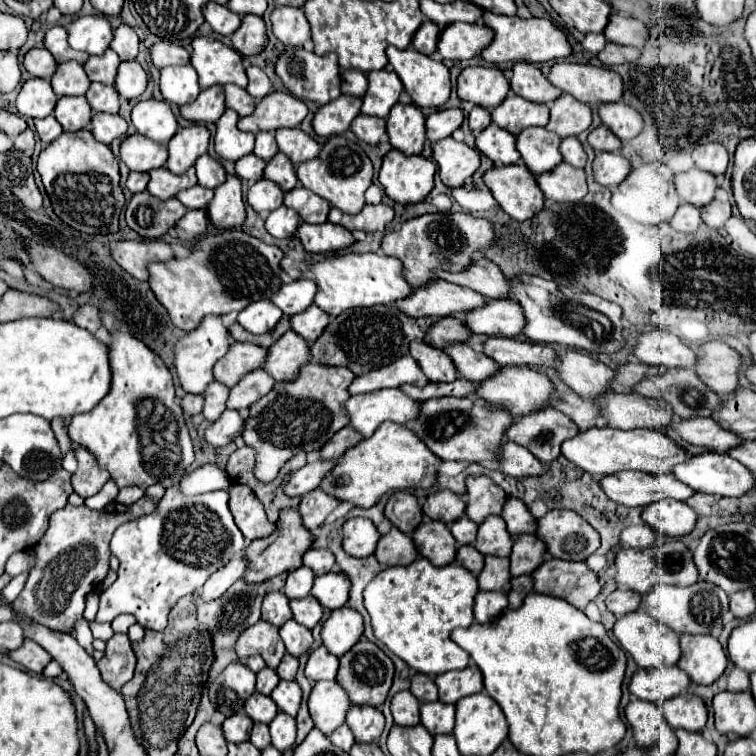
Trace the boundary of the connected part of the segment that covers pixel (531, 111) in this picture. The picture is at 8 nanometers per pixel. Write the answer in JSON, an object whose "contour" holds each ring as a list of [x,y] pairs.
{"contour":[[[509,92],[509,96],[491,112],[491,120],[511,134],[519,134],[529,126],[545,126],[549,122],[549,106],[523,100]]]}

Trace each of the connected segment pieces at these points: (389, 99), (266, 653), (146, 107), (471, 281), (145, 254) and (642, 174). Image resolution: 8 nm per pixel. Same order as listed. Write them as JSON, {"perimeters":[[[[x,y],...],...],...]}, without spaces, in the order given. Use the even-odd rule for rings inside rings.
{"perimeters":[[[[377,70],[369,76],[369,90],[363,96],[361,112],[367,116],[385,118],[393,104],[399,100],[399,94],[403,92],[403,84],[395,72],[389,70]]],[[[259,620],[257,624],[249,626],[247,630],[243,630],[243,634],[237,640],[237,656],[241,658],[249,658],[249,656],[263,656],[263,660],[267,662],[267,666],[271,670],[275,670],[285,654],[285,644],[279,636],[279,628]]],[[[141,100],[131,112],[131,120],[139,134],[161,144],[167,144],[177,132],[175,114],[163,100]]],[[[479,256],[473,266],[469,266],[465,272],[439,272],[439,278],[459,284],[459,286],[467,286],[473,288],[475,292],[483,294],[485,298],[507,298],[511,292],[511,280],[501,272],[499,266],[495,266],[495,262],[491,262],[485,256]]],[[[125,240],[111,244],[113,258],[123,270],[137,280],[147,280],[147,266],[151,262],[167,262],[175,254],[165,240]]],[[[651,162],[651,164],[643,164],[639,168],[635,168],[625,182],[621,182],[617,188],[613,188],[613,206],[623,212],[625,216],[633,218],[635,222],[653,226],[659,222],[669,222],[679,206],[679,196],[675,190],[675,182],[673,182],[673,172],[661,164],[661,162]]]]}

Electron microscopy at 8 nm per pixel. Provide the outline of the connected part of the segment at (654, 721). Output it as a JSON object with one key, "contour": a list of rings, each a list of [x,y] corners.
{"contour":[[[631,700],[625,708],[625,718],[633,728],[633,736],[639,748],[653,746],[657,738],[657,728],[661,722],[665,722],[661,706],[643,700]]]}

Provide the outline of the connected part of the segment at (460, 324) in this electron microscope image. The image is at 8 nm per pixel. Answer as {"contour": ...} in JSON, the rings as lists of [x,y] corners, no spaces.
{"contour":[[[451,316],[451,318],[441,318],[437,324],[431,326],[431,330],[425,336],[425,342],[435,348],[443,348],[449,346],[451,342],[467,342],[471,336],[473,332],[465,326],[465,322]]]}

